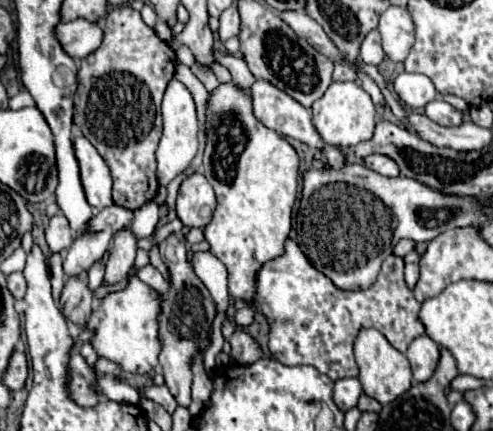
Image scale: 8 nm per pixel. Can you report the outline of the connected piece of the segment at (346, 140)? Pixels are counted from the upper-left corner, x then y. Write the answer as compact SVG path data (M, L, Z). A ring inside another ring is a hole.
M332 83L328 91L318 101L314 101L312 119L324 143L334 147L348 147L348 145L354 147L370 139L370 135L374 135L376 107L370 95L358 83Z

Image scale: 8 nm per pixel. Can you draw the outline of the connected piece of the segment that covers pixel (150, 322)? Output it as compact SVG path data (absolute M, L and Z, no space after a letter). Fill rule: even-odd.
M132 277L130 285L124 291L112 293L106 299L102 299L100 305L96 305L84 329L94 333L90 343L98 353L98 357L110 359L130 373L148 373L150 369L158 367L160 341L156 317L158 317L158 293L146 283L142 283L138 277Z

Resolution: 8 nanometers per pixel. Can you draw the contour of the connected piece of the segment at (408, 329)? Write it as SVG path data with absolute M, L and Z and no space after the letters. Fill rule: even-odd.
M288 239L284 255L268 261L258 273L256 305L270 327L270 353L280 363L312 365L334 381L358 377L354 341L362 329L378 329L400 353L406 353L408 345L424 333L424 325L418 321L420 303L404 281L404 259L396 255L384 259L374 285L368 289L342 291L302 255L296 241Z

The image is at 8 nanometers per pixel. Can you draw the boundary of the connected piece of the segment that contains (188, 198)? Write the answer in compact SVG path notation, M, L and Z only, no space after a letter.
M200 173L188 175L176 199L176 213L184 227L204 229L206 223L210 223L210 219L214 217L214 207L216 195L206 177Z

